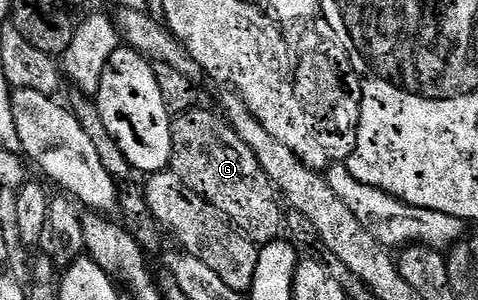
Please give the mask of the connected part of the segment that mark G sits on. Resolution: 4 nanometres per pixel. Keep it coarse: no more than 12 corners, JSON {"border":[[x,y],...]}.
{"border":[[203,106],[174,117],[169,168],[255,244],[285,208],[253,150]]}

